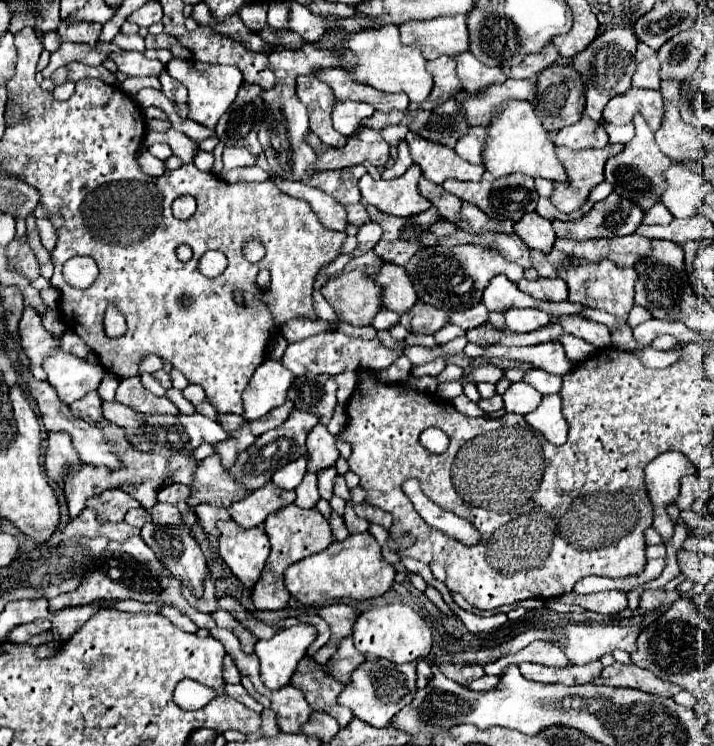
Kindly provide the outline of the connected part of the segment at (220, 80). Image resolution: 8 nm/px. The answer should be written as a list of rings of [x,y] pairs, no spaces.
[[[172,58],[166,64],[166,72],[180,80],[186,88],[188,88],[188,106],[190,106],[190,114],[188,118],[192,118],[194,122],[206,126],[206,128],[214,128],[216,122],[220,120],[220,116],[232,106],[240,86],[242,86],[242,74],[238,68],[234,66],[222,66],[222,64],[208,64],[208,62],[198,62],[198,60],[180,60],[180,58]]]

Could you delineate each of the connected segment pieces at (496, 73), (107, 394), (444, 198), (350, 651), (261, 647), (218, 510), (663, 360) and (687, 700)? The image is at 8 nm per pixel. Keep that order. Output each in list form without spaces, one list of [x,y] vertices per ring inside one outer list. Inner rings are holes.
[[[464,52],[456,56],[458,62],[458,76],[464,84],[464,90],[468,94],[480,94],[484,88],[492,86],[492,84],[502,84],[506,80],[506,76],[502,74],[500,68],[488,68],[482,62],[478,62],[474,58],[472,52]]]
[[[106,372],[100,386],[98,386],[98,394],[102,400],[114,400],[114,392],[119,386],[120,380],[110,372]],[[110,378],[110,380],[108,380]],[[114,378],[114,380],[112,380]]]
[[[432,186],[430,190],[420,190],[420,194],[424,198],[428,198],[438,208],[442,218],[446,218],[446,220],[450,220],[454,224],[458,222],[458,214],[460,214],[462,202],[454,194],[446,192],[442,186]]]
[[[344,638],[340,642],[338,652],[330,660],[330,664],[332,664],[332,678],[348,684],[352,670],[358,668],[364,660],[366,660],[366,656],[354,648],[352,638]]]
[[[298,624],[276,632],[270,640],[258,640],[254,646],[260,658],[262,682],[270,690],[278,690],[290,682],[298,662],[306,656],[308,646],[316,640],[312,624]]]
[[[200,504],[194,508],[202,528],[206,534],[212,534],[212,536],[220,536],[218,528],[216,528],[216,522],[218,520],[230,520],[230,514],[224,506],[210,506],[210,504]]]
[[[648,346],[648,348],[644,348],[642,352],[636,352],[636,354],[650,368],[666,368],[666,366],[670,366],[670,364],[680,360],[682,350],[680,348],[674,348],[674,350],[654,350],[652,346]]]
[[[680,690],[678,694],[674,694],[674,696],[672,696],[672,700],[674,700],[674,702],[678,702],[678,704],[682,704],[682,706],[688,706],[688,708],[694,708],[694,706],[698,704],[696,696],[694,696],[692,692],[688,692],[688,690]]]

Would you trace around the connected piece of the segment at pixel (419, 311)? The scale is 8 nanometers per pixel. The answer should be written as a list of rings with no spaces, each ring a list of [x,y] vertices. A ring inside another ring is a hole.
[[[424,302],[414,304],[410,310],[410,330],[414,334],[434,334],[448,324],[448,312],[432,308]]]

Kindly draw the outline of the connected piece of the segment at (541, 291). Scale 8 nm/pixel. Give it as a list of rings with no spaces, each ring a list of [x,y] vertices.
[[[538,278],[538,280],[520,280],[518,288],[524,294],[530,294],[536,300],[544,302],[564,302],[568,298],[568,286],[562,278]]]

